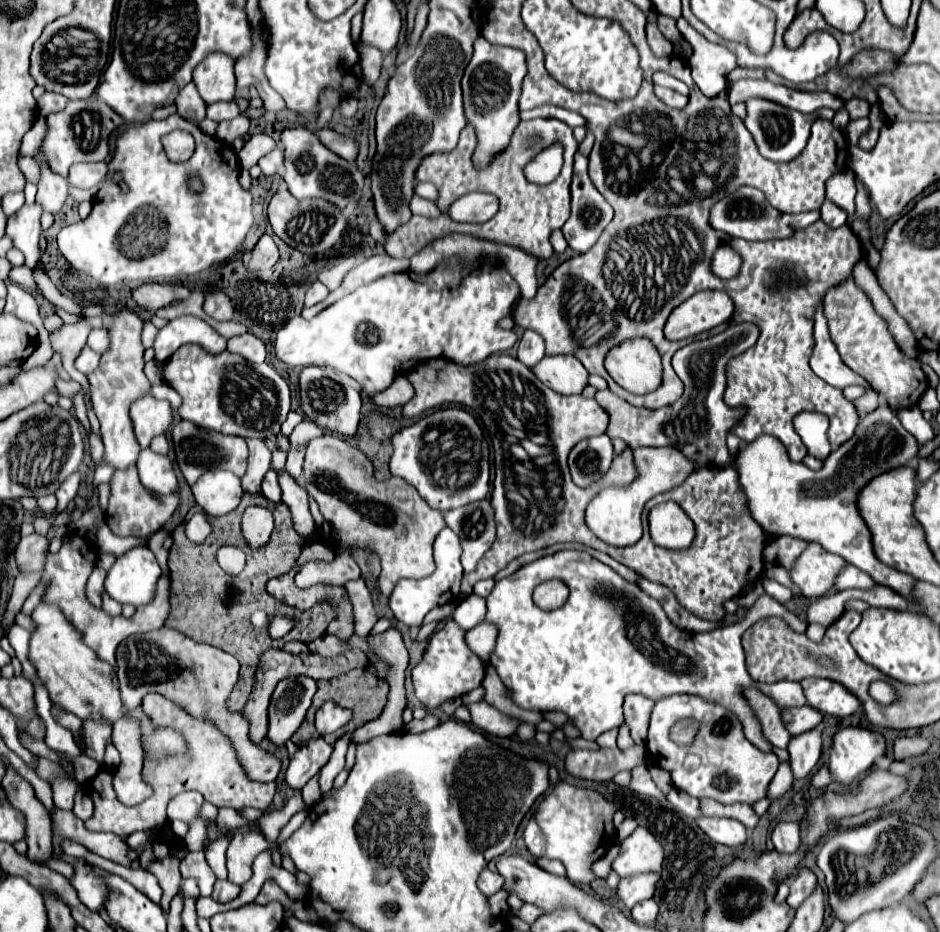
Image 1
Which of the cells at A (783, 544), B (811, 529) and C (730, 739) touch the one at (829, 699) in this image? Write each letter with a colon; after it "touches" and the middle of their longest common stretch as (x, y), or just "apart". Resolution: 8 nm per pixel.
A: apart
B: apart
C: apart

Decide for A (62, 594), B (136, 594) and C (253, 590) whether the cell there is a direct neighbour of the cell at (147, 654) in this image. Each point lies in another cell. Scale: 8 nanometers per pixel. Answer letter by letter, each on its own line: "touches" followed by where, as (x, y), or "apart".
A: touches (133, 634)
B: apart
C: touches (222, 650)

